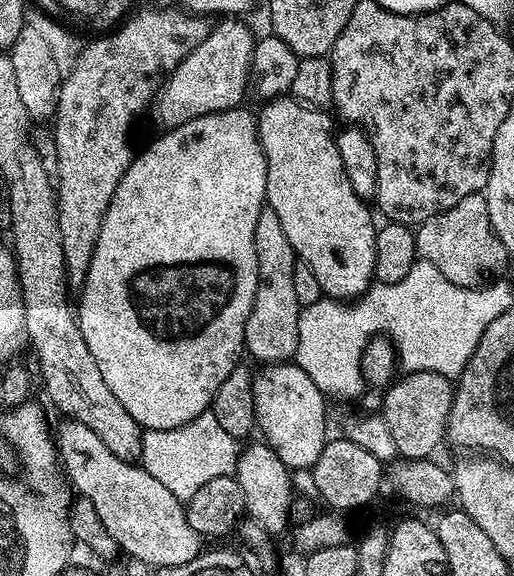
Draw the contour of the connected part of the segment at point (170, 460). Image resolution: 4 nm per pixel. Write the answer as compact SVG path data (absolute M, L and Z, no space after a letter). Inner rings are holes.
M209 409L194 417L181 427L171 427L165 431L143 432L140 441L139 462L161 485L166 485L170 493L181 501L186 501L206 485L206 481L214 481L214 477L223 475L235 476L236 462L240 457L242 447L222 425L218 425L215 410Z

